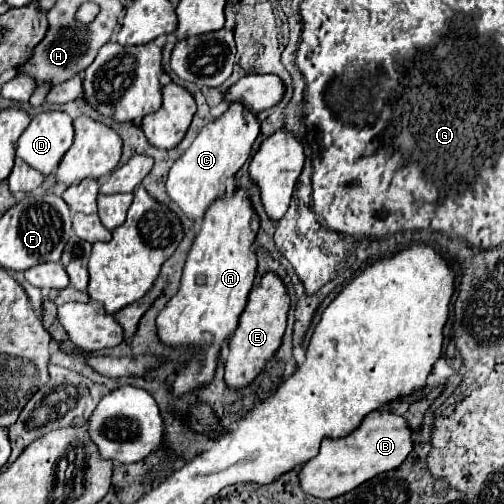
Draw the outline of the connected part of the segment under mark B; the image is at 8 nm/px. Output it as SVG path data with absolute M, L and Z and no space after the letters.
M371 412L365 416L359 430L351 432L347 438L321 442L321 450L311 462L301 468L301 488L303 492L331 500L343 496L359 485L387 470L395 470L403 464L407 454L413 450L413 430L409 428L407 420L393 414L393 412Z

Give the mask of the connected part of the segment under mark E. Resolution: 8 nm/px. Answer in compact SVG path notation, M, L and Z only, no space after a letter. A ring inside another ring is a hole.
M267 272L257 278L257 284L249 292L247 306L239 316L239 326L229 344L229 356L225 360L225 382L231 388L241 388L255 380L255 376L263 370L267 360L277 352L281 346L281 338L287 326L287 312L291 306L291 298L283 280L275 272Z

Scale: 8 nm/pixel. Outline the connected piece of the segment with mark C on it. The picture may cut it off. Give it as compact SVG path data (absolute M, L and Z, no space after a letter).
M231 102L229 108L213 122L209 122L193 140L193 144L179 156L169 170L167 194L179 204L179 208L193 220L205 216L207 206L225 194L225 180L247 162L251 146L259 136L259 120L243 102Z

